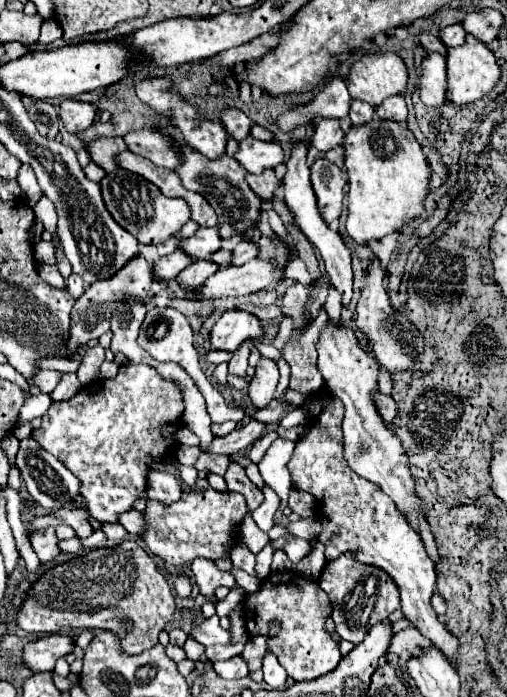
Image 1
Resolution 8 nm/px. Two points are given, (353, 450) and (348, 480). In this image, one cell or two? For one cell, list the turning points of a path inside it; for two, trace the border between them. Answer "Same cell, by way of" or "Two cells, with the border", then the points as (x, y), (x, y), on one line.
Two cells, with the border (344, 412), (342, 423), (344, 457), (347, 459), (350, 467), (360, 477), (377, 483), (386, 494)

